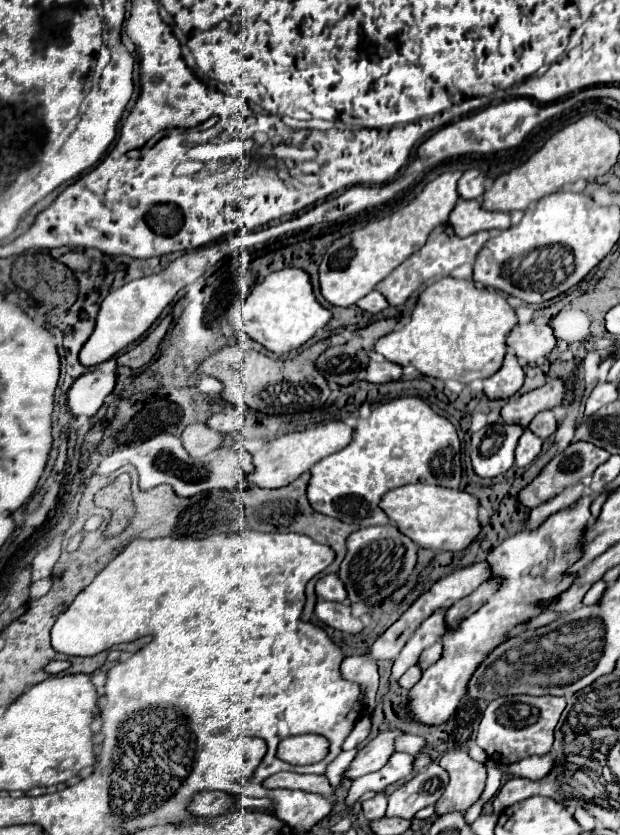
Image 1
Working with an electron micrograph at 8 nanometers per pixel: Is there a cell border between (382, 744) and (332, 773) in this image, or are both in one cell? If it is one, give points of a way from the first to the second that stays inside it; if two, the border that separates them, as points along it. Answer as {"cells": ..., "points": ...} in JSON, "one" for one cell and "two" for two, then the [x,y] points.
{"cells":"two","points":[[343,780],[342,774],[344,774],[344,770],[350,766],[350,762],[356,758],[356,754],[359,751]]}

